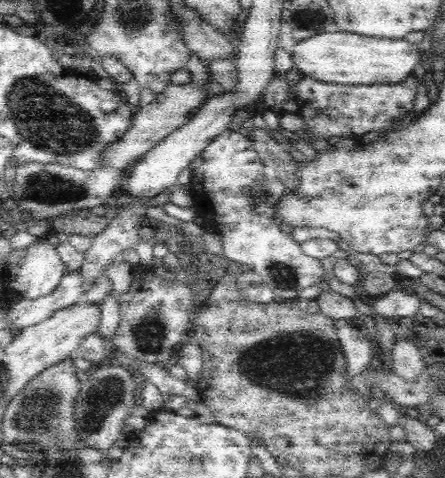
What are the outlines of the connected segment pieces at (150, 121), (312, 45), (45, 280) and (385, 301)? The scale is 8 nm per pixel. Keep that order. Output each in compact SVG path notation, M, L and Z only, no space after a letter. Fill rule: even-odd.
M190 81L184 84L170 83L150 104L144 108L135 109L132 126L126 136L106 148L104 161L106 166L129 169L145 152L160 144L169 134L178 130L188 119L208 100L208 85L206 81L196 83Z
M321 32L294 46L294 65L303 75L325 83L347 85L400 84L419 72L422 64L417 45L405 39L385 39L352 32Z
M35 241L28 248L14 250L6 258L6 263L8 263L8 278L10 278L8 284L10 295L22 300L36 301L52 294L68 272L60 257L56 255L56 248L48 244L38 244Z
M391 290L382 295L375 312L386 320L402 316L414 316L419 313L421 299L412 291Z

